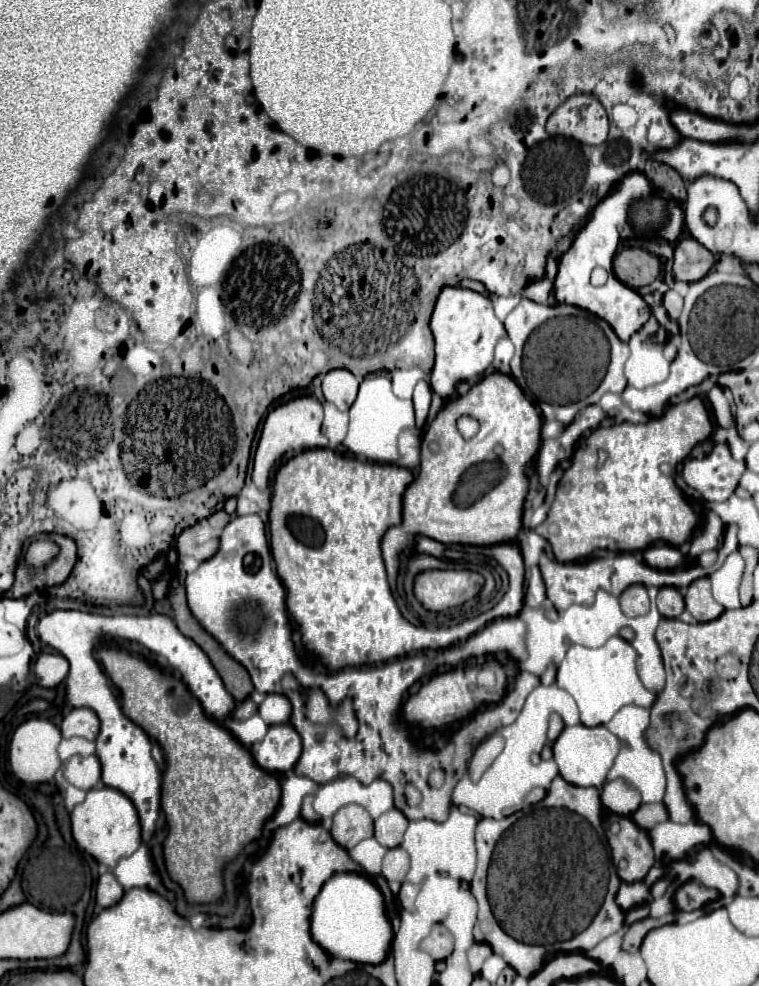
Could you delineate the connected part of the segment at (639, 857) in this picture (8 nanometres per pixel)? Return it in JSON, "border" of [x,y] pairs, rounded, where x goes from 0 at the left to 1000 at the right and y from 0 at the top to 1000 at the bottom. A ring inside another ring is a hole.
{"border":[[[808,824],[794,826],[794,840],[816,890],[821,895],[847,892],[863,872],[852,842],[839,838],[834,830]]]}

